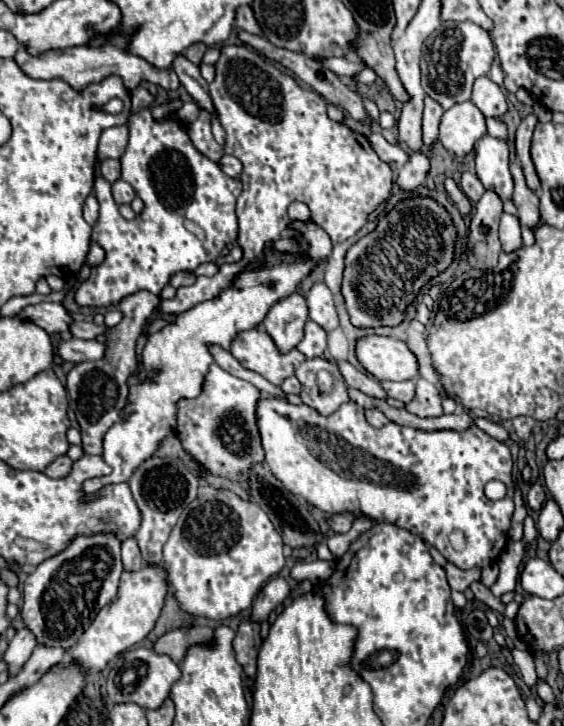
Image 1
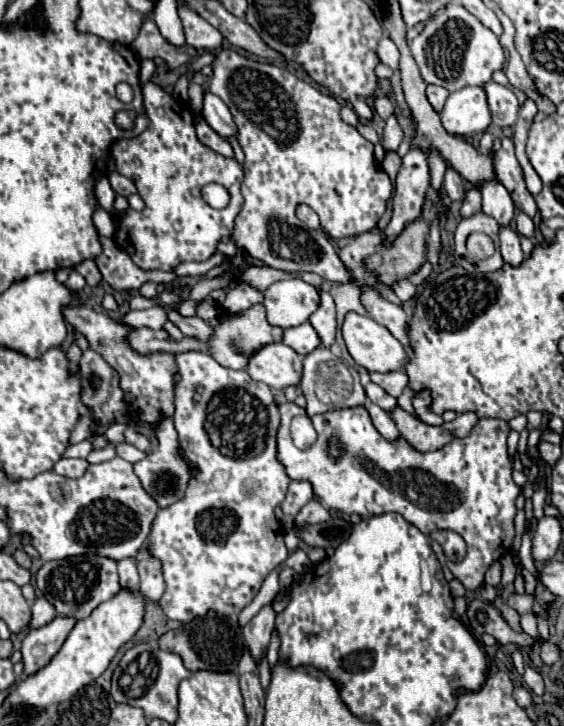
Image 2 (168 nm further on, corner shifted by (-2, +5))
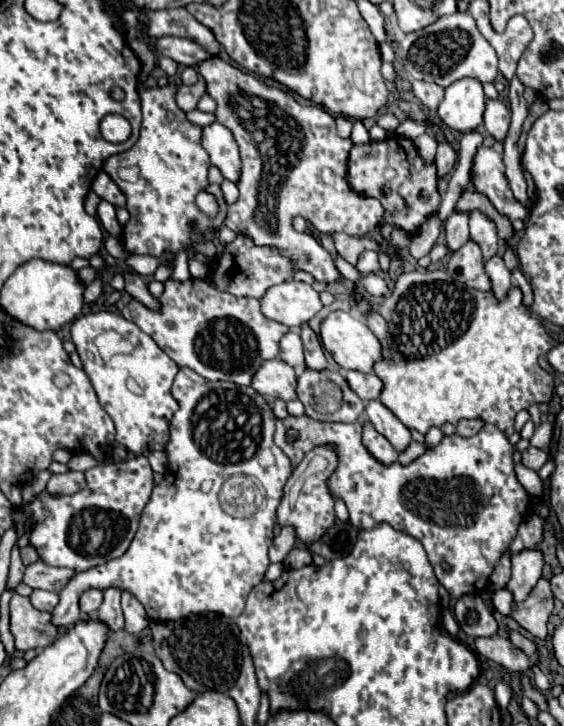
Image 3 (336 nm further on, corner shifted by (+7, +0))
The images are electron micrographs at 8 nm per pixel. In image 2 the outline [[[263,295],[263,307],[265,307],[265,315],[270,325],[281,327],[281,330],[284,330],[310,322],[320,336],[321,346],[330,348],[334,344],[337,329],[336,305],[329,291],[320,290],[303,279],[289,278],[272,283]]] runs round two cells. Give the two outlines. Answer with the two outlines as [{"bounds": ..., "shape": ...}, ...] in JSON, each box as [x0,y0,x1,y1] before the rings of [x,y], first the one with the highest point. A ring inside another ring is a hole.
[{"bounds":[263,278,319,330],"shape":[[[289,278],[272,283],[263,293],[268,323],[284,330],[309,322],[319,307],[319,290],[303,279]]]},{"bounds":[309,290,336,348],"shape":[[[319,290],[319,307],[309,317],[309,322],[320,336],[321,346],[330,348],[336,335],[336,305],[329,291]]]}]

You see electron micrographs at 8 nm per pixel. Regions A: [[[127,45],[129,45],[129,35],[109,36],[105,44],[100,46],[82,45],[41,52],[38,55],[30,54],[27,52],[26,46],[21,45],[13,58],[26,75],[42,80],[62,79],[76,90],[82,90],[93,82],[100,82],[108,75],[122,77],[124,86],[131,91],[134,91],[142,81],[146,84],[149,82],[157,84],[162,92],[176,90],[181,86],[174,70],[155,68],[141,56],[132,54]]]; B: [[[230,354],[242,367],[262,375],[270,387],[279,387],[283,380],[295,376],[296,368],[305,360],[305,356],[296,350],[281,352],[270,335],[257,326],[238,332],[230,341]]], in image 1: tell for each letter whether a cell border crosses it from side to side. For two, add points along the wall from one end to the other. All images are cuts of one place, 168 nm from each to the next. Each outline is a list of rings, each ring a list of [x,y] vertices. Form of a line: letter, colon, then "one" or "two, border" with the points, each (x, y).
A: one
B: one

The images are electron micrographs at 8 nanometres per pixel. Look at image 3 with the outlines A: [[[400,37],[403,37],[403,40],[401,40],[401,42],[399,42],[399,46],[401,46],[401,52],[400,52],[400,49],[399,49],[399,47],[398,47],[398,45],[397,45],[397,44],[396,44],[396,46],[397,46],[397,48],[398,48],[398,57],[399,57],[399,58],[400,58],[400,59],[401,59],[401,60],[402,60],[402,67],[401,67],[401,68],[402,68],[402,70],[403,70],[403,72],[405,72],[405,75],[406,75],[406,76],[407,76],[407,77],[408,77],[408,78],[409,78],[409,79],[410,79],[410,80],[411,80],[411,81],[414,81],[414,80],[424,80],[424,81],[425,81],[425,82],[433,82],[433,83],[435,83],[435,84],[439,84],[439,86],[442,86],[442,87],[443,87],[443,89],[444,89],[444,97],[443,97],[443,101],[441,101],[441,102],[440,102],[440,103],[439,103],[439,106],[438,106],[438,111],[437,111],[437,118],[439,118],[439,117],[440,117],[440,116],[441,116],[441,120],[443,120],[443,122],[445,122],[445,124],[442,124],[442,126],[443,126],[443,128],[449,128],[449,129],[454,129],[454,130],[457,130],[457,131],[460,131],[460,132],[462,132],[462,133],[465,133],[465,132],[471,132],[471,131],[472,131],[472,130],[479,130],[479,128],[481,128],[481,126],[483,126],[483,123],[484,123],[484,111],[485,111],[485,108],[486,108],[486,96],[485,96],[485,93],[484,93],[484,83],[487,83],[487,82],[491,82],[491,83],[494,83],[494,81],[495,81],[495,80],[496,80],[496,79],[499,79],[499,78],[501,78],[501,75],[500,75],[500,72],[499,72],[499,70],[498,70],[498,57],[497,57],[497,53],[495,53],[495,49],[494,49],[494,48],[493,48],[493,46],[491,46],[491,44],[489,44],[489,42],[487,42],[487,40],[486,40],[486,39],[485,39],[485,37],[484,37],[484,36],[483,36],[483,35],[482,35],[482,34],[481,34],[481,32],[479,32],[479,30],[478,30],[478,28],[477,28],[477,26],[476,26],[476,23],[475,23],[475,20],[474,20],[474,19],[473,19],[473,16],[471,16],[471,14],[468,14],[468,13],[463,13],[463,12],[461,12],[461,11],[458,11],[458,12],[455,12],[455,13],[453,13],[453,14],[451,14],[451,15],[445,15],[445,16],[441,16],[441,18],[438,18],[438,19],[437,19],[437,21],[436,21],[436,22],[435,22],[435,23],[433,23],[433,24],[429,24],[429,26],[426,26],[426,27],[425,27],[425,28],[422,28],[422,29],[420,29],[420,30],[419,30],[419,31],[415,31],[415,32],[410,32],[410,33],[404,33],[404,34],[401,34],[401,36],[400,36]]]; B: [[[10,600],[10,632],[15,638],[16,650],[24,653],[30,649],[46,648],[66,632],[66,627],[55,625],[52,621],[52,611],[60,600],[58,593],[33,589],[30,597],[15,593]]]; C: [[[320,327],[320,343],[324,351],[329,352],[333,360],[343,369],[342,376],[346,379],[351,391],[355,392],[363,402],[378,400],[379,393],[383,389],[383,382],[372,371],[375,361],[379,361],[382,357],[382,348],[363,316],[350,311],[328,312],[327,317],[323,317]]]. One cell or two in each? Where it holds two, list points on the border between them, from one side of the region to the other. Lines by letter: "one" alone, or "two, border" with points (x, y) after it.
A: two, border (483, 83), (474, 77), (461, 77), (443, 88)
B: two, border (30, 597), (30, 602), (35, 607), (51, 612)
C: two, border (343, 370), (358, 369), (371, 372)

